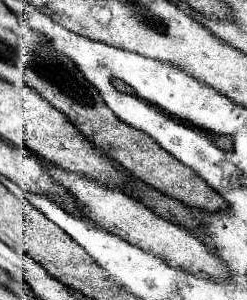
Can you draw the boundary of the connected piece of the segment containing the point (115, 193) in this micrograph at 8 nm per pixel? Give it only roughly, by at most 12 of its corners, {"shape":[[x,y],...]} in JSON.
{"shape":[[44,159],[82,215],[198,275],[228,275],[196,237],[124,191]]}

